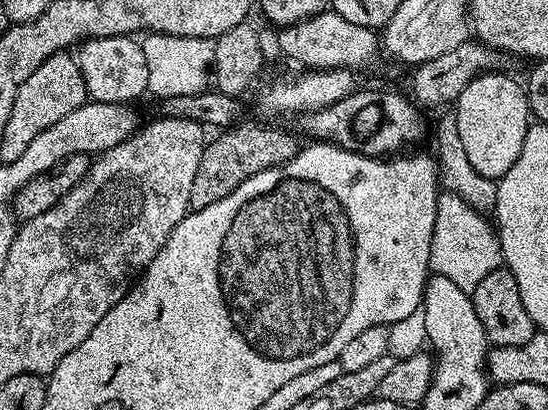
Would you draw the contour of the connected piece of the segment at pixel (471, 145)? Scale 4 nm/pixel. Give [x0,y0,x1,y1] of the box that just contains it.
[454,71,532,179]

